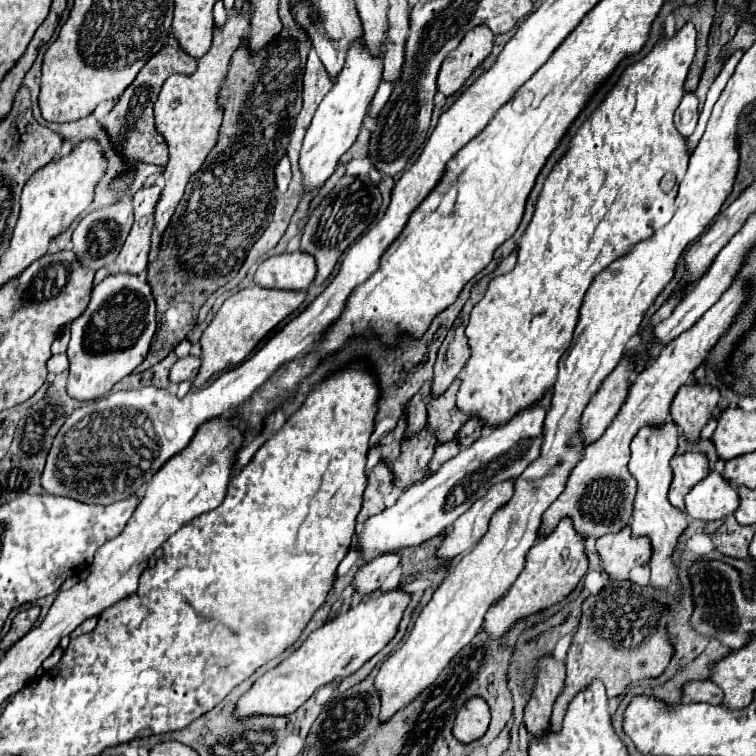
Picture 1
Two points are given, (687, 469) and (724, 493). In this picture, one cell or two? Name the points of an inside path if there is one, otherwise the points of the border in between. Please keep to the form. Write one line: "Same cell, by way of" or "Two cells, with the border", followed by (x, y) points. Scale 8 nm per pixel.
Two cells, with the border (685, 511), (686, 496), (692, 491), (692, 488), (696, 484), (699, 484), (701, 482), (701, 479), (706, 478), (706, 476), (709, 474), (709, 471)

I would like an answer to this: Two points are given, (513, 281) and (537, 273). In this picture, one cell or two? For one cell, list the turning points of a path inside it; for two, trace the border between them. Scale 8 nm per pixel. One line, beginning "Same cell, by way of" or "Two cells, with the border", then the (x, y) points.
Same cell, by way of (525, 276)

